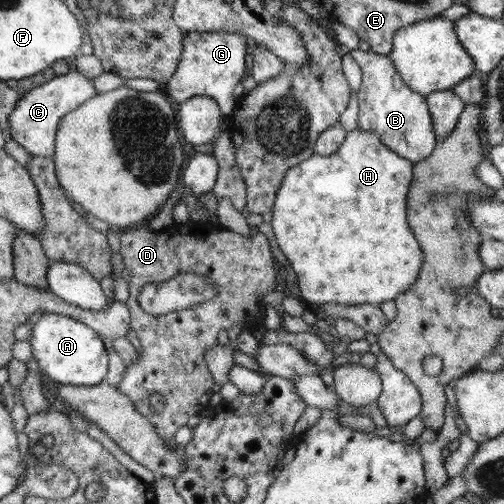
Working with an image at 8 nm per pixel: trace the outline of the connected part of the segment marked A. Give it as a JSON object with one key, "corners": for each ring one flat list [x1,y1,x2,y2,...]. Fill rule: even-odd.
{"corners":[[47,313,39,318,39,321,31,330,32,338,29,344,32,348,33,358,38,362,43,377,50,377,51,380,64,385,72,386,94,386,105,382,108,372,108,350,104,345,103,338,92,328,74,320,72,317]]}

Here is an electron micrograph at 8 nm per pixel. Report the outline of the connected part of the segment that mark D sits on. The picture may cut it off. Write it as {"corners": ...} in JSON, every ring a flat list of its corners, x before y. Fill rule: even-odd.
{"corners":[[188,221,175,223,162,231,152,231,141,224,136,228,125,229,120,234,120,254,124,260,124,269,130,272,128,287,130,298,125,303,131,313,131,328,142,345,142,354,138,354,136,364,128,364,118,384,118,390,132,400,136,411,148,419,164,440,173,440,178,428,186,425,188,419,199,415,208,407,213,394,215,380,205,363,204,354,219,344,219,333,230,330,234,326,242,326,242,330,252,332,253,329,267,330,264,325,265,306,263,297,267,292,281,287,277,283,276,268,270,251,268,238,258,232,256,235,242,236,221,226,220,223,206,221],[191,273,206,278,215,287,215,296,193,309,178,310,162,315,147,314,140,308,138,300,142,287,150,283,162,283,174,276]]}

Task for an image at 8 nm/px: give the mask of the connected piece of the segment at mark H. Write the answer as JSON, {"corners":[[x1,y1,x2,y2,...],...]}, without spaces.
{"corners":[[355,128,346,133,344,142,330,156,314,154,287,170,274,198,270,223,280,250,296,273,306,305,379,306,395,300,416,283,424,265,424,253,406,217,413,166,413,162,382,144,375,132]]}

